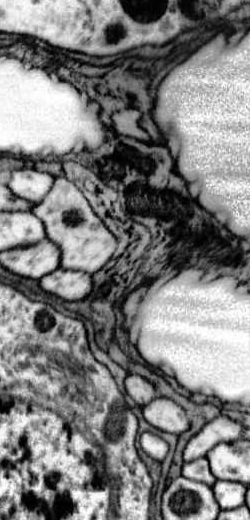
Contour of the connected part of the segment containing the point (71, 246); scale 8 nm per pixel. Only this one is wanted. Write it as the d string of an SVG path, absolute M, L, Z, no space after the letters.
M56 178L52 190L48 192L48 196L42 202L38 202L34 206L32 214L36 214L44 222L48 240L52 240L60 248L60 252L62 252L60 266L66 270L82 270L82 272L94 274L110 262L110 258L114 256L114 252L118 248L118 238L94 214L88 200L80 192L80 188L66 178Z

